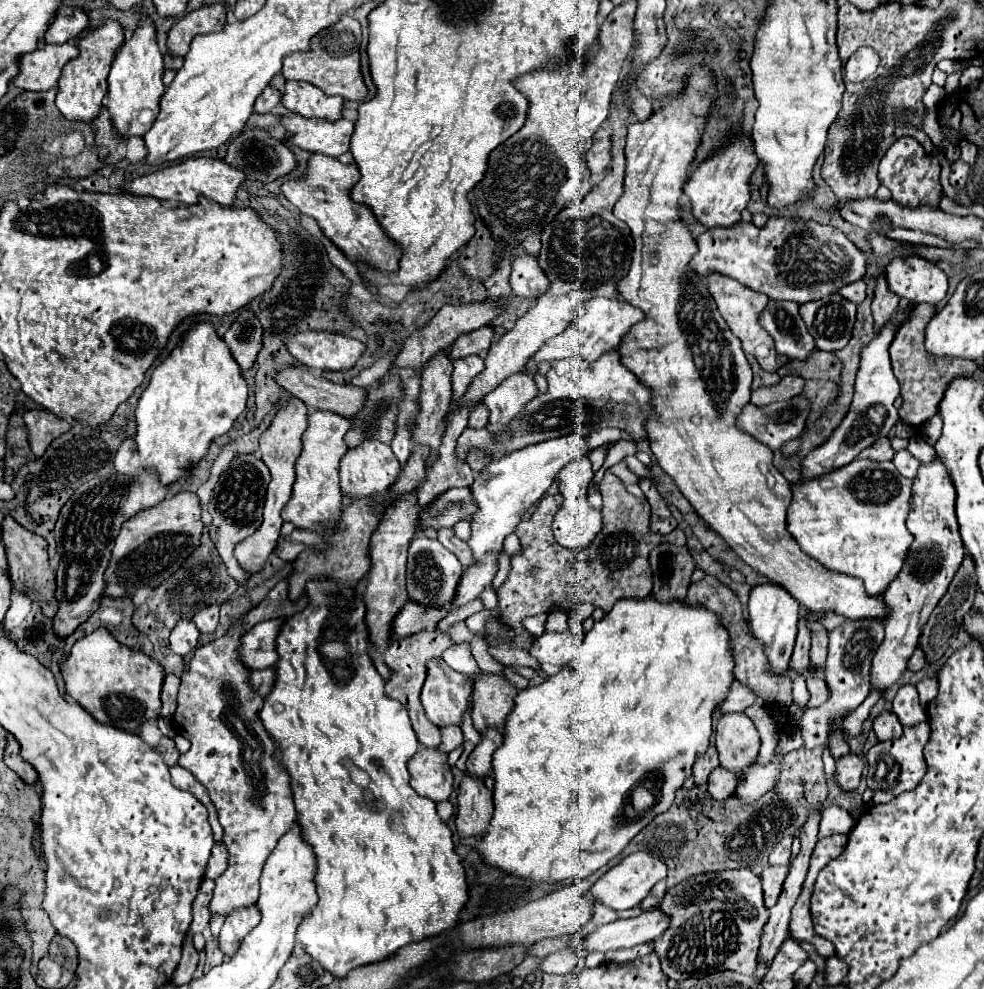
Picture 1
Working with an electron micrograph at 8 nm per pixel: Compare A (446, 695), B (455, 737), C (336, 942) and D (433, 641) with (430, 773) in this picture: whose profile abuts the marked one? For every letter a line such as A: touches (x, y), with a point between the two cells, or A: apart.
A: apart
B: touches (441, 751)
C: touches (409, 779)
D: touches (429, 747)

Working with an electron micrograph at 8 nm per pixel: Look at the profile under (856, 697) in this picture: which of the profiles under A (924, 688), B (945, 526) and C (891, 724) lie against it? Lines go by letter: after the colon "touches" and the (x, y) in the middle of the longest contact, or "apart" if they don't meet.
A: apart
B: touches (875, 654)
C: apart

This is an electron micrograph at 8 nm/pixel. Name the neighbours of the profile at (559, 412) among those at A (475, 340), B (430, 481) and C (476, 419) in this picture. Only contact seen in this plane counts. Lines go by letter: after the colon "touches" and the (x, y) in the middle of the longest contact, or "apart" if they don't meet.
A: apart
B: touches (455, 446)
C: touches (477, 426)

